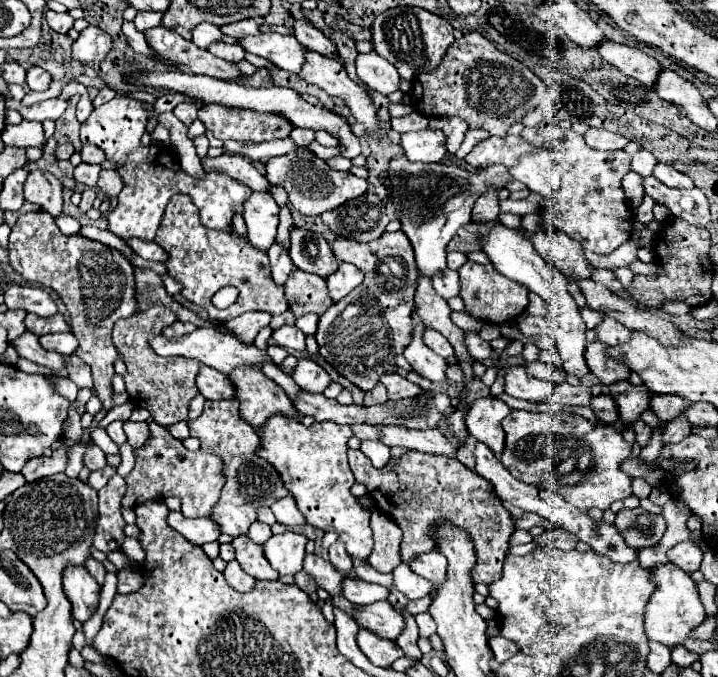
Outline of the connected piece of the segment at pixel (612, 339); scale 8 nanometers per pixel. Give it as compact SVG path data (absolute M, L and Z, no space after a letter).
M605 318L603 322L601 322L601 326L597 326L597 338L601 340L601 342L607 342L609 346L617 346L617 344L623 344L623 342L627 342L629 338L631 338L631 330L629 328L625 328L625 326L621 326L619 322L615 322L613 318Z

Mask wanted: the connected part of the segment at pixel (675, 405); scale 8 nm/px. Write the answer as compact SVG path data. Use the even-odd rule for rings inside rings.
M657 394L651 398L651 410L657 414L659 420L669 422L683 416L683 412L687 410L687 402L673 394Z

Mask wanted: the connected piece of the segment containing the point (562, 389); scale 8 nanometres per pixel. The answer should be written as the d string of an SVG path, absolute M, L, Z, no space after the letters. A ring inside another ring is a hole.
M559 384L555 386L553 394L549 396L549 402L557 402L563 406L589 406L591 402L591 390L585 386L571 386L571 384Z

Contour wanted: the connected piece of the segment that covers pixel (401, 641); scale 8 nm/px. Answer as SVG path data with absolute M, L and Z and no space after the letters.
M401 612L401 616L403 616L403 620L405 620L405 628L403 628L405 632L397 636L397 644L403 648L405 656L421 658L423 654L421 654L421 650L419 650L419 646L417 646L417 638L419 638L419 636L417 636L417 624L415 624L415 620L413 620L411 614Z

